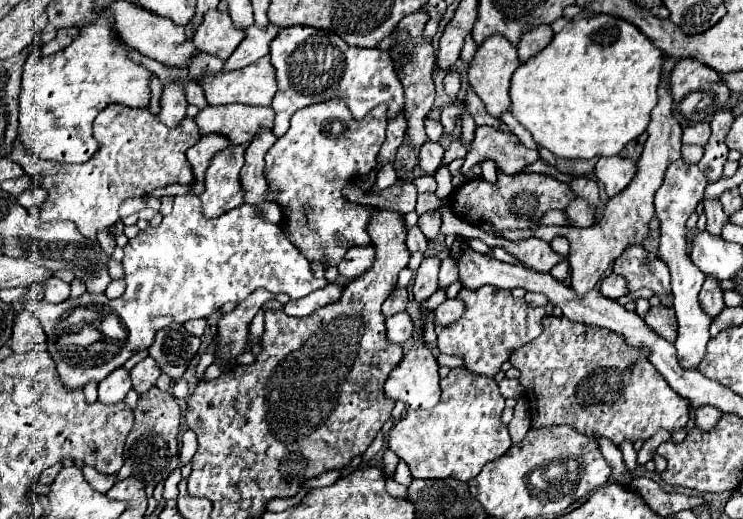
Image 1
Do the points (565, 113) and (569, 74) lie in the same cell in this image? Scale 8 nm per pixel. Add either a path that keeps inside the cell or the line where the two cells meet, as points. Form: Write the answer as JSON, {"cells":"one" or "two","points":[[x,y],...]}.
{"cells":"one","points":[[575,113]]}

